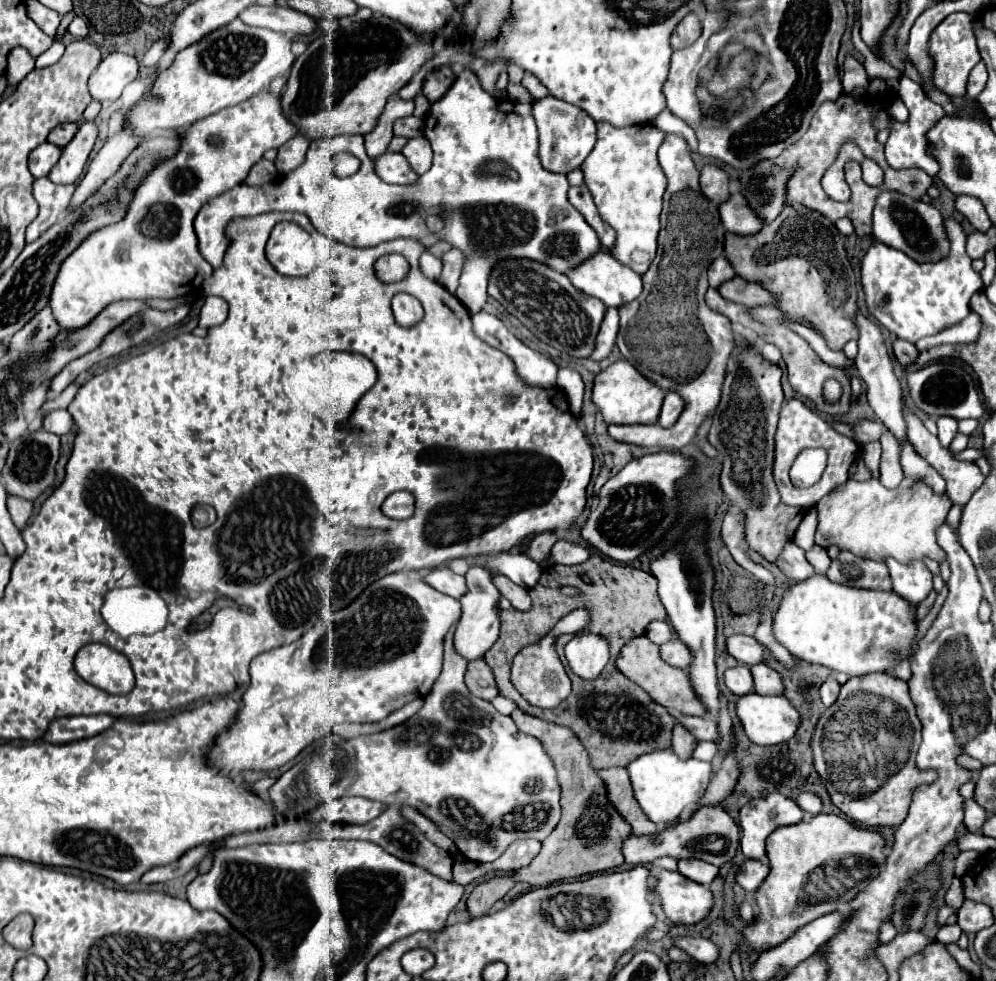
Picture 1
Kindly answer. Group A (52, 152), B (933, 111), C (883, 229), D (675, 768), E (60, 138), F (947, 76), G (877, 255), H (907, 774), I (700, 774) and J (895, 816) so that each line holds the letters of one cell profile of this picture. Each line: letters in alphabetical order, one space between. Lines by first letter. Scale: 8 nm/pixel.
A
B
C
D I
E
F
G
H J

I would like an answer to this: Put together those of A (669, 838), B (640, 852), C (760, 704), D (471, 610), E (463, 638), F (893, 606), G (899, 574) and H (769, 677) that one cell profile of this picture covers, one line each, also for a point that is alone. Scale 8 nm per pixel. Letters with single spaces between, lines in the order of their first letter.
A B
C
D E
F
G
H

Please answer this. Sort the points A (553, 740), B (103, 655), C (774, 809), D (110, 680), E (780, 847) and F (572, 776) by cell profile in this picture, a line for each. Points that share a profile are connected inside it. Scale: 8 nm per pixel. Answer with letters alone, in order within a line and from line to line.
A F
B D
C
E

